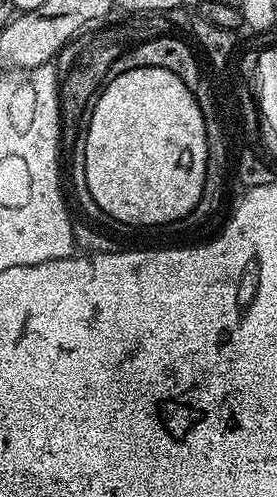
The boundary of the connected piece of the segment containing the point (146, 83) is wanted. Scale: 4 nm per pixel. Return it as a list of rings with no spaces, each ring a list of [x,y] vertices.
[[[136,68],[130,72],[119,74],[119,78],[109,80],[100,89],[97,96],[97,105],[91,114],[91,126],[87,130],[85,139],[85,188],[89,196],[110,216],[121,224],[142,224],[149,228],[152,224],[173,224],[176,220],[184,221],[189,213],[200,200],[201,192],[204,190],[205,163],[208,160],[208,140],[205,137],[204,118],[198,104],[198,97],[194,89],[184,84],[171,68]]]

